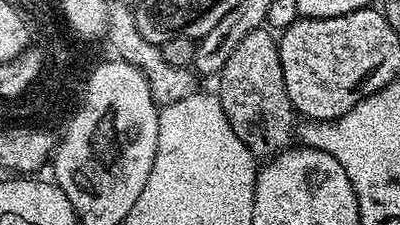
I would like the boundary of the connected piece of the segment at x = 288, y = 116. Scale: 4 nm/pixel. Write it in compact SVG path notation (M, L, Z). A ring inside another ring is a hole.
M269 30L248 33L228 57L228 65L216 76L216 94L232 125L232 133L256 157L273 157L285 151L295 138L296 112L284 85L284 69L280 69L278 40Z

